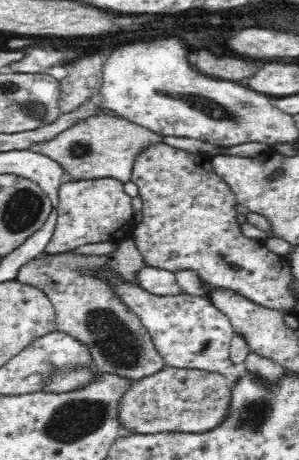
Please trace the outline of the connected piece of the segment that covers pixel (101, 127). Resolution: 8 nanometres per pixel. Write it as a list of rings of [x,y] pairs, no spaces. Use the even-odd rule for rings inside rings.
[[[110,115],[88,117],[85,121],[68,127],[45,142],[29,149],[47,158],[52,158],[64,170],[66,180],[100,180],[114,178],[122,183],[131,180],[131,171],[137,155],[153,143],[160,143],[161,136],[143,126]]]

